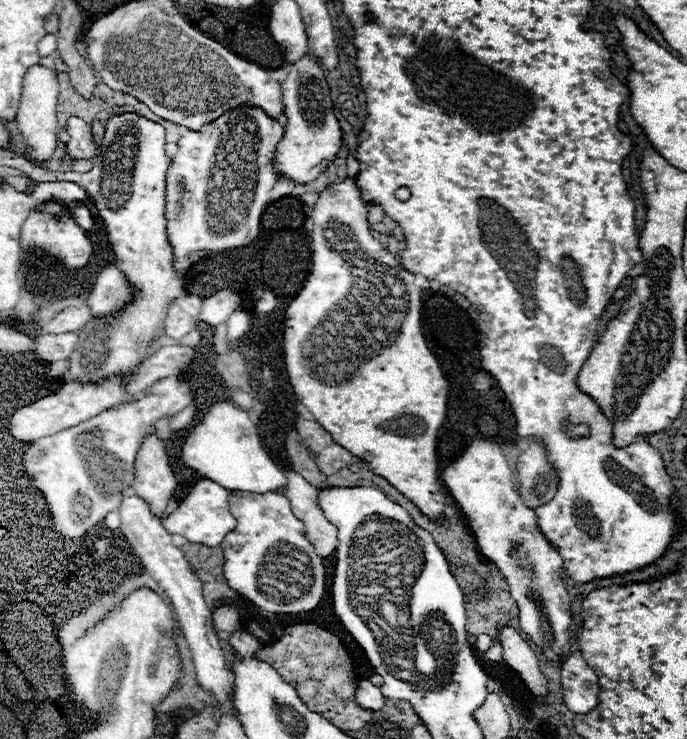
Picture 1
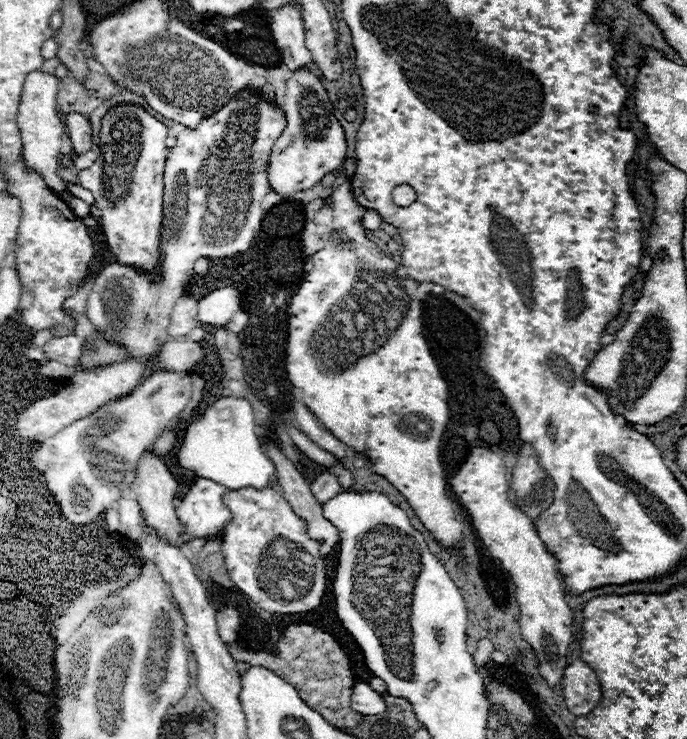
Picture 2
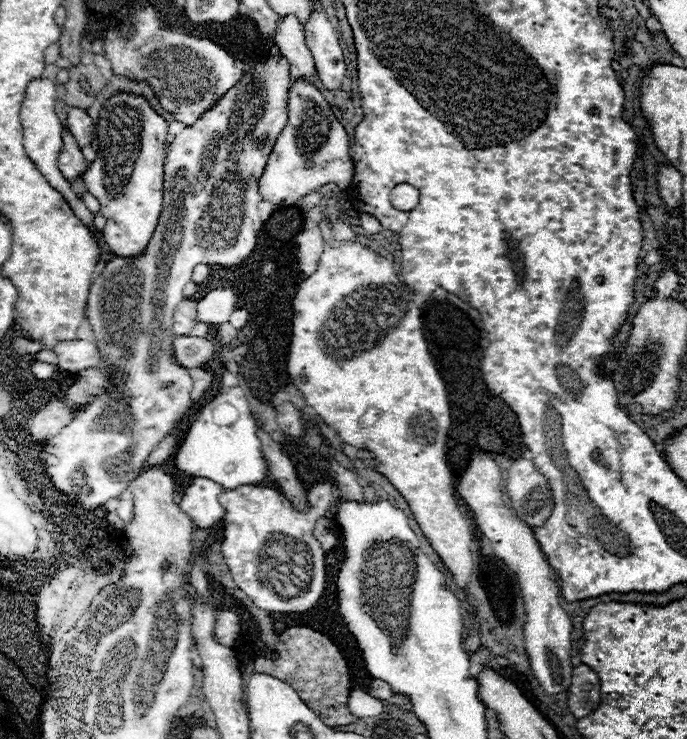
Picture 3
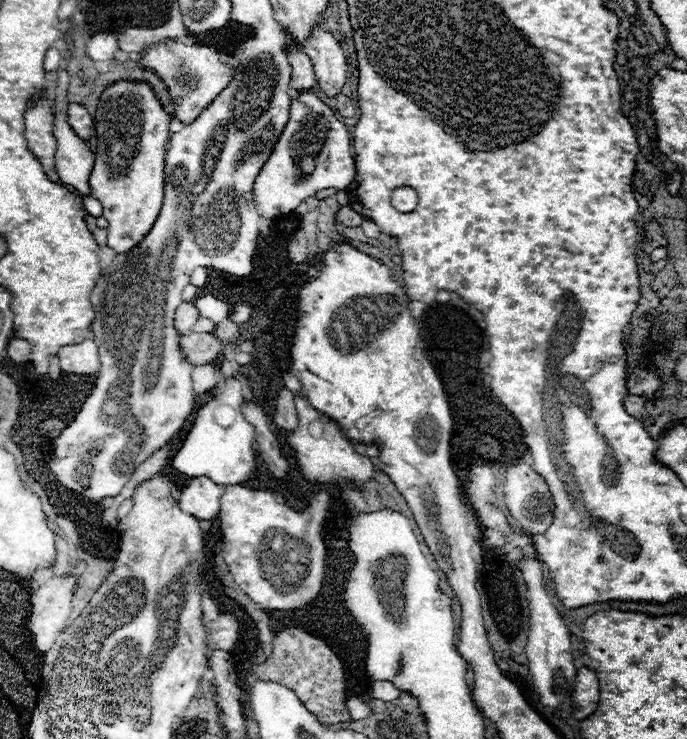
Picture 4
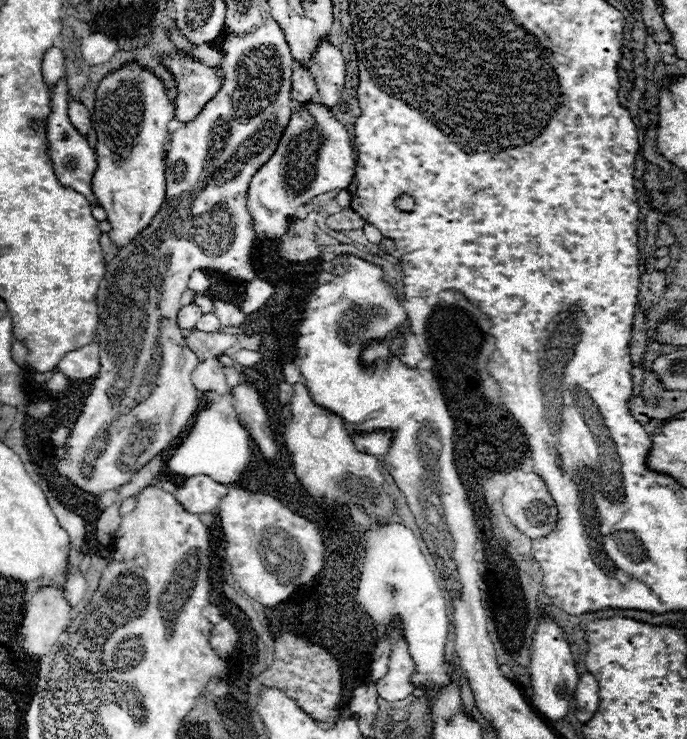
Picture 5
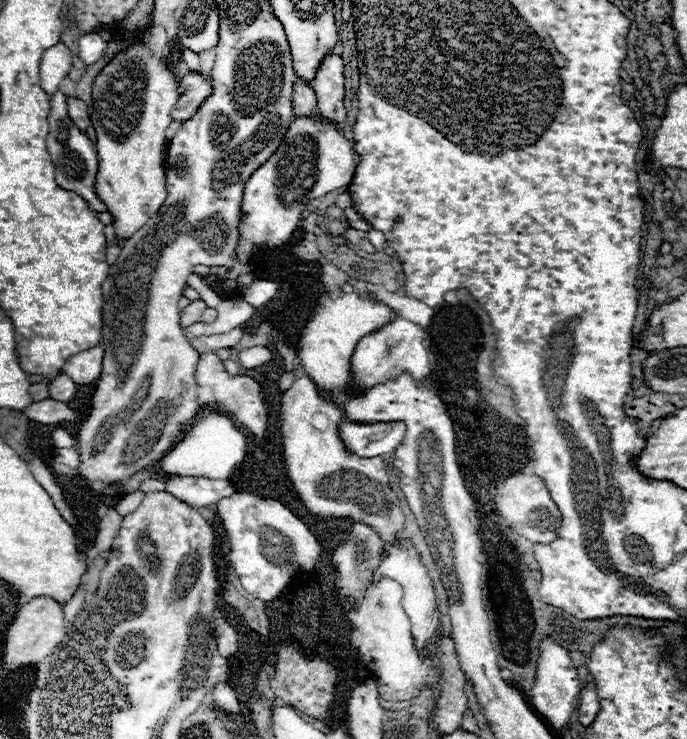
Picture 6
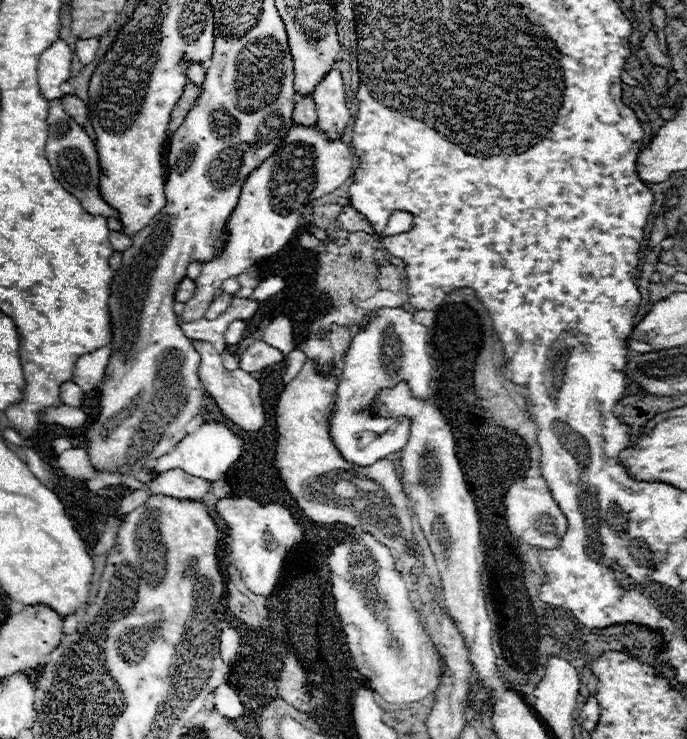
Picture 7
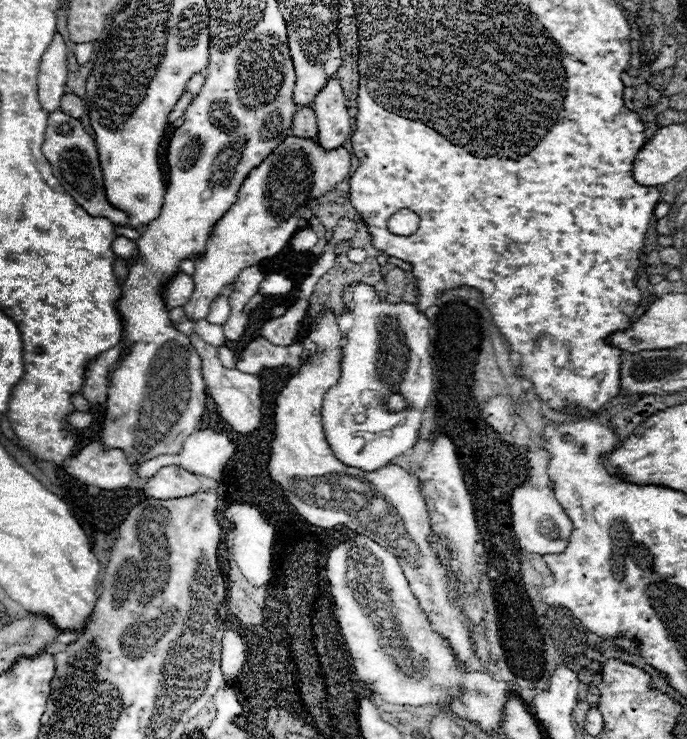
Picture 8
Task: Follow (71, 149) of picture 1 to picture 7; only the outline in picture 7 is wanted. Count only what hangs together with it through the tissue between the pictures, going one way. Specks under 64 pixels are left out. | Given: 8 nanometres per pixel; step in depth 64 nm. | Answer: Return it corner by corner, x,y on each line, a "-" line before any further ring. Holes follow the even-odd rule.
66,94
64,100
62,100
62,108
66,110
66,114
70,114
78,124
84,124
88,120
88,110
86,110
86,104
78,98
78,96
72,96
72,94

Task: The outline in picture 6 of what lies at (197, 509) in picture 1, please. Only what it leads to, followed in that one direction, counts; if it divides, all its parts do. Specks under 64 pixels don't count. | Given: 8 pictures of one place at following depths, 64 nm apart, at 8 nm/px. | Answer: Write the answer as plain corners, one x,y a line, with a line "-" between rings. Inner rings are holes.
172,474
164,480
164,484
166,484
166,492
190,504
192,508
213,506
221,498
231,496
234,492
229,480
210,480
204,477

